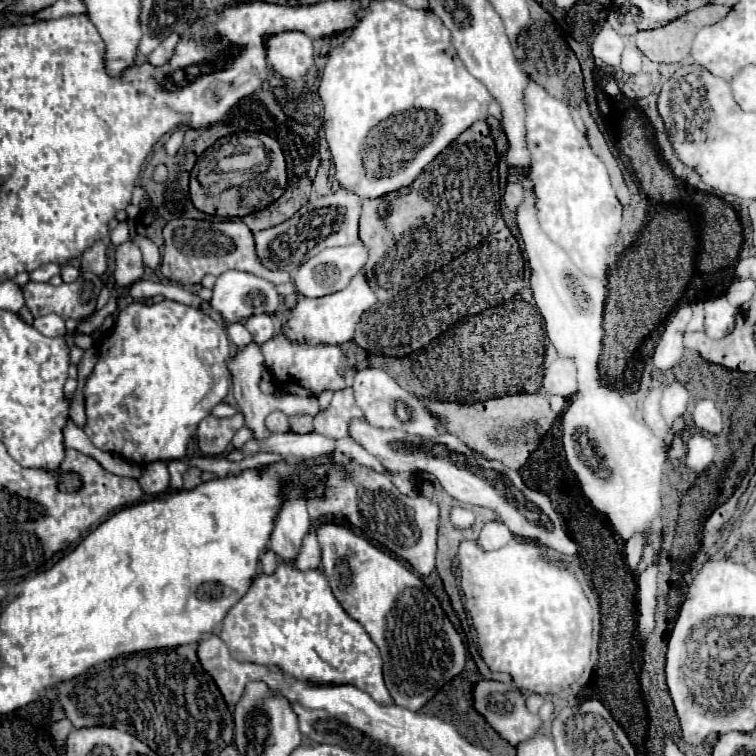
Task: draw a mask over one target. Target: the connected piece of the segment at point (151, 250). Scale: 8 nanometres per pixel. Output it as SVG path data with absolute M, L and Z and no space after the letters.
M132 235L132 241L144 249L144 265L150 267L150 269L156 269L160 265L160 253L158 253L158 247L146 239L146 237L140 237L140 235Z

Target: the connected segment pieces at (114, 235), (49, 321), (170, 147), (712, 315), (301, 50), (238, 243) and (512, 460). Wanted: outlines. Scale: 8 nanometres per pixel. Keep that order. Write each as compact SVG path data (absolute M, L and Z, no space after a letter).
M122 221L116 225L116 229L110 233L110 239L112 239L112 245L120 245L124 241L130 239L130 225L128 221Z
M44 315L44 317L36 317L34 319L34 327L48 335L48 337L58 337L58 335L66 335L66 325L64 325L64 319L58 317L58 315Z
M180 127L180 129L176 129L176 131L170 133L170 139L164 143L164 149L166 149L168 155L176 155L176 153L178 153L178 149L182 147L184 131L186 131L186 127Z
M716 297L704 303L704 331L710 339L722 339L734 329L738 311L726 301L726 297Z
M286 31L268 39L268 63L288 79L300 79L314 67L312 39L298 31Z
M174 219L164 227L164 253L160 271L170 281L182 285L196 285L206 273L220 275L224 271L246 271L258 275L266 281L286 283L290 275L286 271L272 271L260 265L256 255L256 245L252 231L242 221L194 221L194 219Z
M518 393L494 397L478 403L450 403L450 401L424 401L428 413L444 423L450 435L460 437L472 451L482 453L488 459L506 463L510 469L522 469L528 457L538 449L542 437L552 429L556 413L550 409L550 401L544 393Z

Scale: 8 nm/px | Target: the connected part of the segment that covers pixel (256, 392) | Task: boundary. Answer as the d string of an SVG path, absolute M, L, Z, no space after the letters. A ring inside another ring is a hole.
M250 343L246 345L242 351L238 351L234 357L228 359L228 371L232 375L232 393L234 393L234 399L236 399L236 405L238 409L244 413L244 419L246 419L246 427L250 427L254 431L254 437L256 439L264 439L268 437L268 429L264 425L264 419L266 415L270 415L272 411L284 411L284 413L292 413L292 407L290 407L290 401L288 397L274 397L274 395L264 395L258 387L260 383L260 377L264 373L266 365L264 365L264 357L260 353L260 347L256 343Z

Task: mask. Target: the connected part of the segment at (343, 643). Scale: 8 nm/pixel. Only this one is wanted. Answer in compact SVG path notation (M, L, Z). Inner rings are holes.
M282 561L276 567L274 575L258 575L252 581L250 591L226 615L222 633L228 633L220 635L220 639L228 645L236 661L268 665L304 683L356 685L358 689L368 691L368 695L374 697L374 701L380 701L380 705L392 705L392 697L382 679L382 657L378 647L372 643L364 627L358 621L350 619L340 607L340 603L332 595L326 575L320 569L298 571L294 565Z

